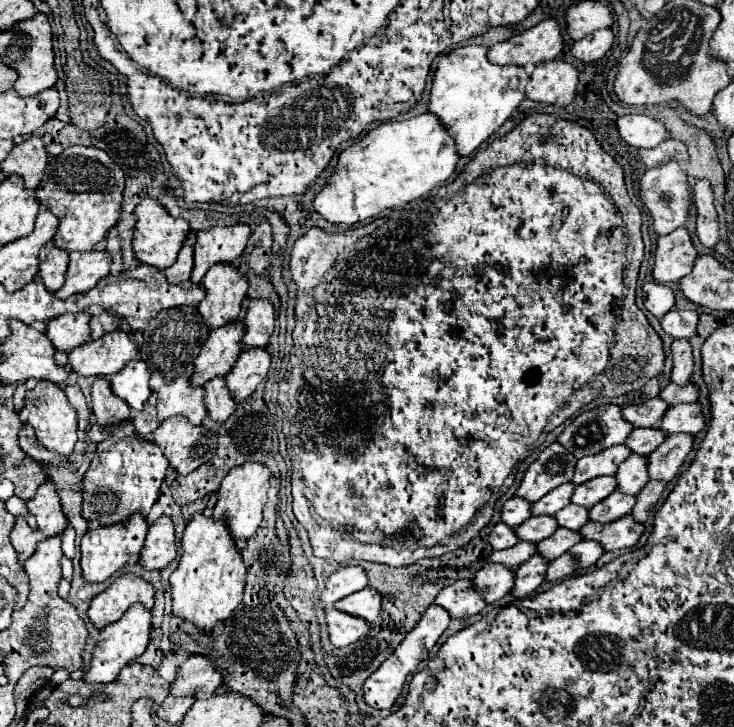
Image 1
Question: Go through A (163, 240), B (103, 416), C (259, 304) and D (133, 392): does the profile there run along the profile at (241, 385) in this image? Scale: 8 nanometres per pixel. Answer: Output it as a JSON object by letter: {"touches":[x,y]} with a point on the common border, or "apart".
{"A":"apart","B":"apart","C":{"touches":[255,346]},"D":"apart"}

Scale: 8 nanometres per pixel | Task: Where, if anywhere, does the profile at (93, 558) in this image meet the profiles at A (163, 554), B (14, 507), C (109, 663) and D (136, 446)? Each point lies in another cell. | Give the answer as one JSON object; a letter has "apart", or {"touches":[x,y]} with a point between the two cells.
{"A":{"touches":[143,541]},"B":"apart","C":"apart","D":{"touches":[119,522]}}

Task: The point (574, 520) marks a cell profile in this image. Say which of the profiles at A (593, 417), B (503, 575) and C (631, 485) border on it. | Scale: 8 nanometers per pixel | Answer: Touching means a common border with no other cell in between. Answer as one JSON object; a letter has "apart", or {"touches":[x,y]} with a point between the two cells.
{"A":"apart","B":"apart","C":"apart"}

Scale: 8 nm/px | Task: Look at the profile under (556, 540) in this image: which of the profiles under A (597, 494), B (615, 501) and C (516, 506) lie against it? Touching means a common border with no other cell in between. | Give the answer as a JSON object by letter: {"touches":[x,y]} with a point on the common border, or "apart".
{"A":"apart","B":"apart","C":"apart"}

